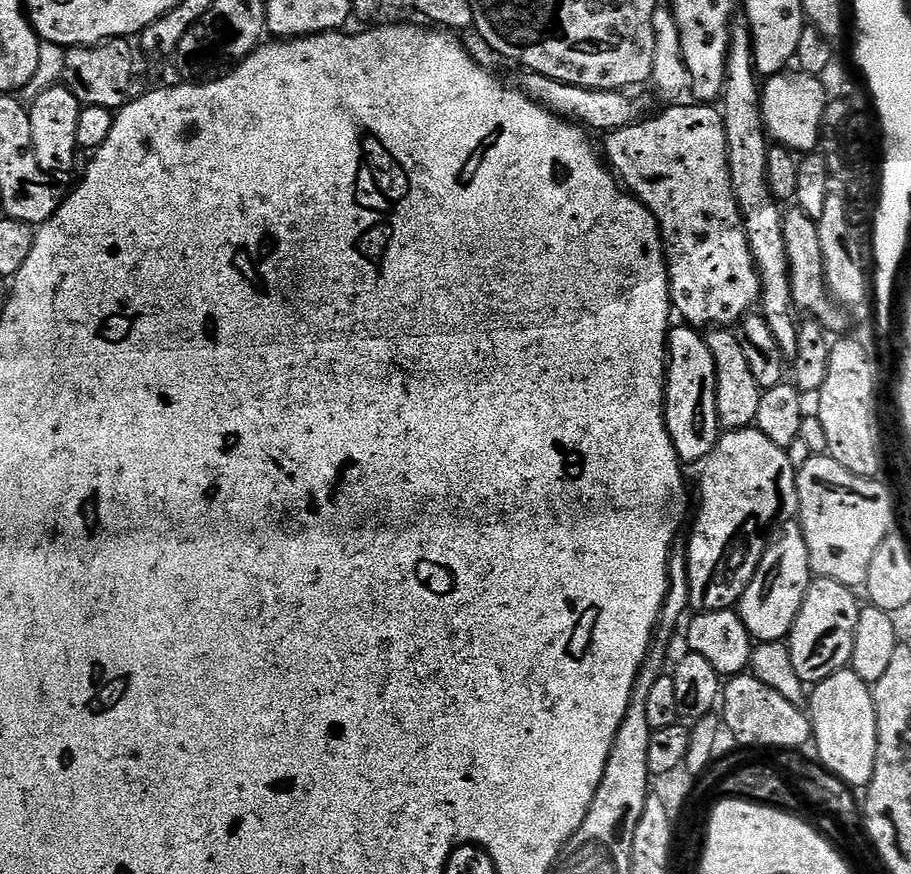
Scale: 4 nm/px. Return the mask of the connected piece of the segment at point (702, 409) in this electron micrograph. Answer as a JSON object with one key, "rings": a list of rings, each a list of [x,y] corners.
{"rings":[[[692,326],[673,327],[668,334],[668,381],[664,387],[664,417],[674,450],[681,461],[703,462],[716,448],[722,435],[716,401],[716,367],[710,346]]]}

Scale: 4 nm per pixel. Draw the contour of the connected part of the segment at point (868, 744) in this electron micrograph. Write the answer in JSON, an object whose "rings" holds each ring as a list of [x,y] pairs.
{"rings":[[[851,670],[830,674],[830,678],[821,680],[811,689],[810,719],[814,745],[816,744],[815,755],[819,763],[838,778],[845,780],[853,789],[867,789],[874,778],[874,762],[878,754],[878,714],[874,714],[874,698],[870,685]]]}

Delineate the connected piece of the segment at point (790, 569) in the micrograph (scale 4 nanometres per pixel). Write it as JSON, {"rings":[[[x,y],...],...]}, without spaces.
{"rings":[[[788,526],[783,532],[784,537],[777,544],[776,541],[769,543],[764,551],[762,562],[738,605],[742,622],[756,642],[783,641],[787,637],[798,618],[798,610],[802,610],[806,590],[814,579],[803,527]]]}

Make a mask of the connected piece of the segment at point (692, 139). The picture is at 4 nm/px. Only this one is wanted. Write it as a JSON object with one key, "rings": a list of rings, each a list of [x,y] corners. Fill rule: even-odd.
{"rings":[[[673,103],[657,116],[649,115],[639,124],[607,133],[603,137],[602,152],[621,185],[643,202],[658,222],[664,240],[664,259],[668,262],[673,309],[679,315],[681,312],[692,326],[732,326],[749,314],[759,301],[760,275],[756,273],[744,233],[744,220],[732,192],[723,115],[707,103],[691,103]]]}

